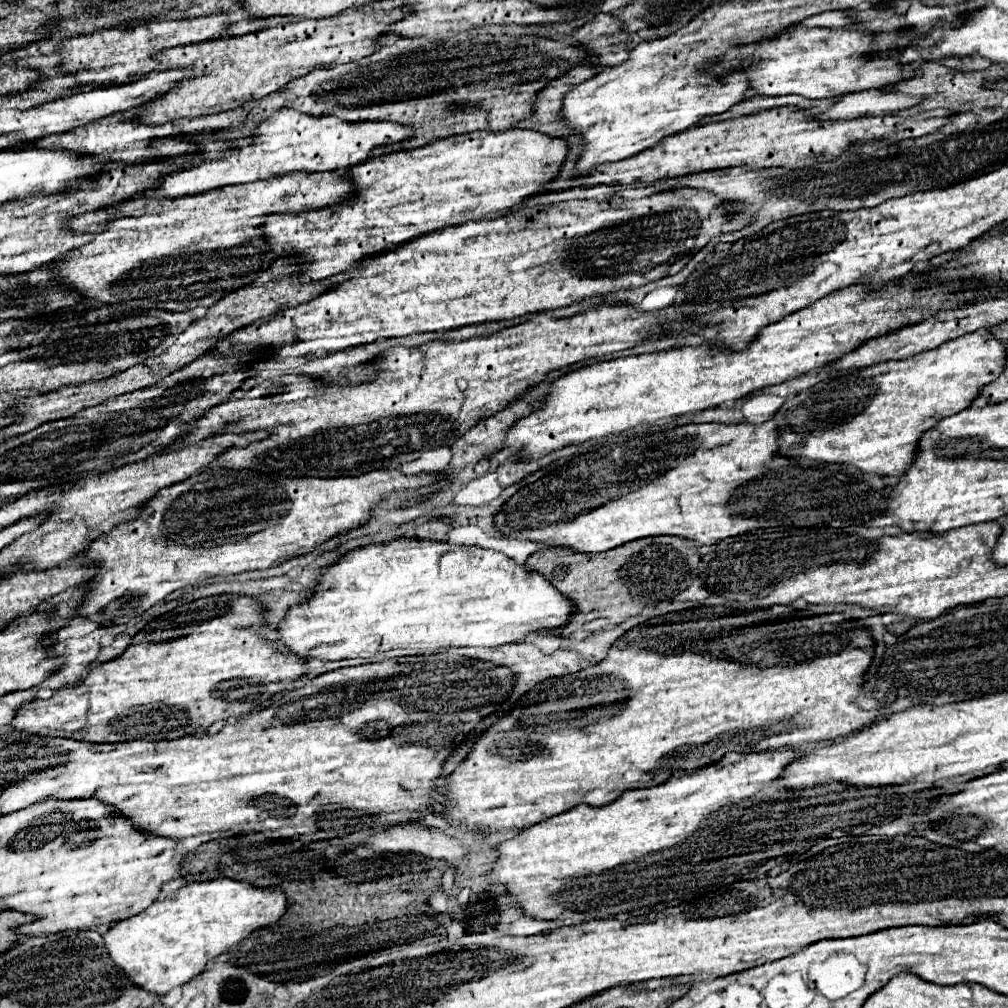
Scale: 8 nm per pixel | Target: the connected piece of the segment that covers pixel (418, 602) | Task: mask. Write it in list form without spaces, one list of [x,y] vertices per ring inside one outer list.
[[[394,538],[388,544],[368,544],[354,548],[352,552],[344,554],[338,562],[322,568],[322,576],[318,584],[312,590],[312,596],[306,602],[294,604],[288,608],[284,620],[278,622],[276,636],[278,642],[286,646],[290,654],[296,654],[300,658],[318,658],[318,660],[344,660],[344,658],[362,658],[370,660],[374,656],[380,656],[388,652],[390,648],[422,648],[422,650],[438,650],[438,648],[448,648],[448,646],[500,646],[508,642],[520,640],[524,634],[532,632],[542,632],[550,628],[558,628],[568,622],[568,616],[574,612],[572,602],[566,600],[556,588],[550,588],[550,584],[536,572],[528,572],[524,566],[518,566],[512,558],[506,554],[500,554],[496,550],[484,550],[476,546],[458,546],[450,542],[440,542],[440,540],[430,540],[430,538]]]

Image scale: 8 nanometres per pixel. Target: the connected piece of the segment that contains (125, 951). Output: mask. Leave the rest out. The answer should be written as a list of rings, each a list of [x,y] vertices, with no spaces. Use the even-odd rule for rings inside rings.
[[[218,878],[208,882],[190,882],[174,892],[174,896],[168,896],[166,900],[156,900],[146,912],[140,912],[138,916],[130,916],[122,922],[110,924],[110,930],[102,934],[106,950],[110,960],[128,976],[128,980],[154,994],[166,994],[174,986],[182,986],[194,976],[198,976],[206,962],[214,956],[230,950],[238,942],[250,936],[252,930],[274,924],[286,908],[286,898],[280,888],[262,890],[244,882],[236,882],[230,878]]]

